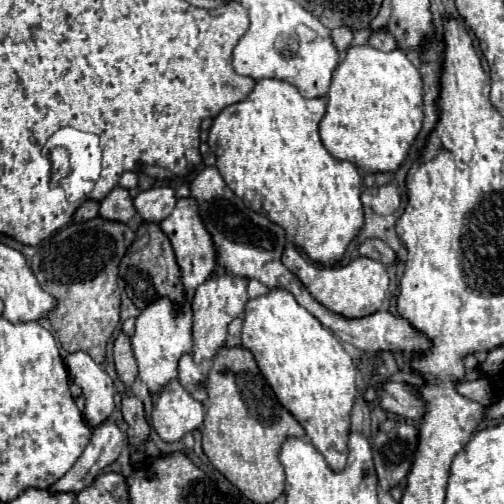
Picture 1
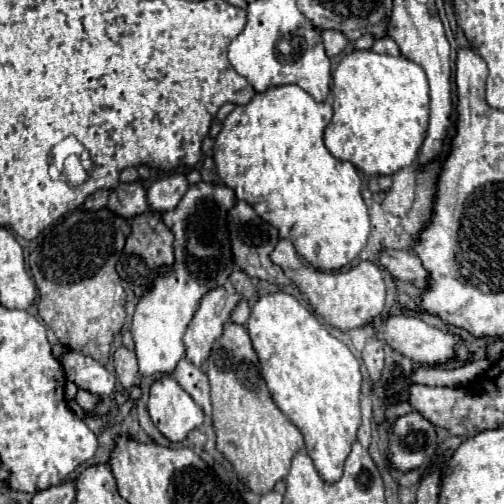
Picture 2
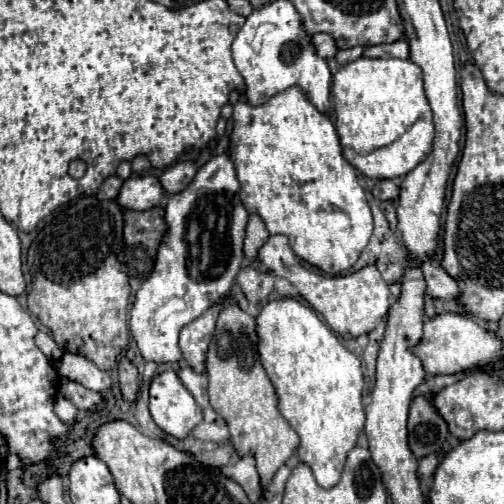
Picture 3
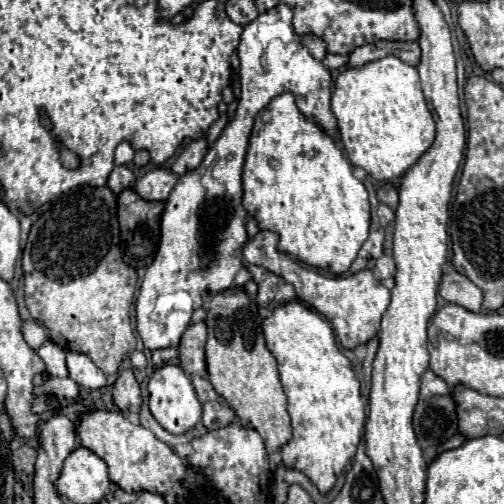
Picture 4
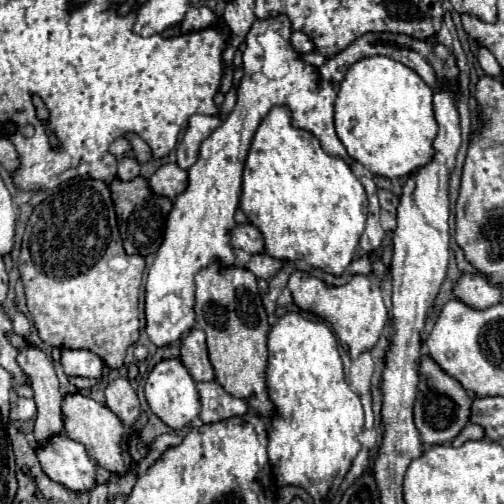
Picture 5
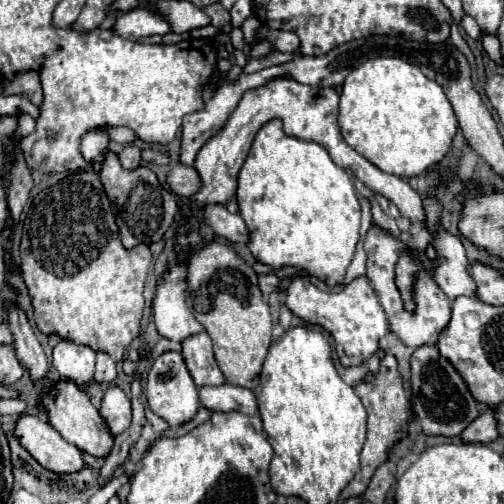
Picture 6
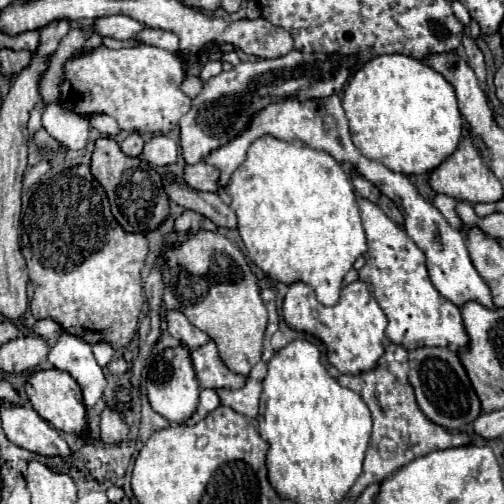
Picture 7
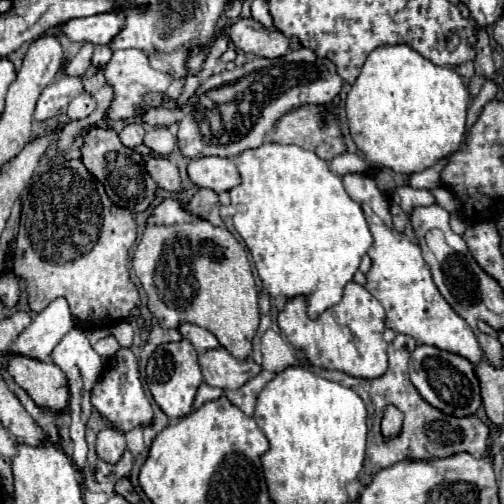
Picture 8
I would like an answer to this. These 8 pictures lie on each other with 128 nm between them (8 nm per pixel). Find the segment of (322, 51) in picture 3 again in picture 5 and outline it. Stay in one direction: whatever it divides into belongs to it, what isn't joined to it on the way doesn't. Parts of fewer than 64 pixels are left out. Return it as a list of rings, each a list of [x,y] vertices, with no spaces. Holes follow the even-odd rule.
[[[292,32],[290,44],[292,44],[292,48],[294,48],[296,52],[300,52],[300,54],[314,50],[314,44],[310,42],[308,36],[304,36],[304,32]]]

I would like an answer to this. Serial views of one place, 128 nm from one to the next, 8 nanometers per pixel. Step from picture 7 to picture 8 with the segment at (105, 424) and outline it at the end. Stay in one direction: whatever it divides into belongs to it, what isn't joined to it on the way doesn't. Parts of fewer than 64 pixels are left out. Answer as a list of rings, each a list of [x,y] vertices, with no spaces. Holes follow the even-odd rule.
[[[114,428],[100,430],[98,440],[96,440],[96,454],[98,454],[98,458],[102,458],[108,464],[116,464],[122,458],[124,450],[126,450],[124,434],[116,432]]]

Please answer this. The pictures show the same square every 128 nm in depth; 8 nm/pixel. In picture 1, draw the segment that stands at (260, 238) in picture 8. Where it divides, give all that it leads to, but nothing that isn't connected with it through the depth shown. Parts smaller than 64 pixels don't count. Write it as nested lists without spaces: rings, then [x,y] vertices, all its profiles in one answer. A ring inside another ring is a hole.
[[[270,78],[260,80],[246,100],[224,108],[214,118],[208,146],[216,154],[216,168],[220,170],[220,176],[248,208],[268,216],[274,224],[282,226],[286,240],[302,248],[312,262],[336,264],[344,258],[348,244],[360,234],[364,226],[364,210],[360,202],[362,178],[352,162],[338,160],[324,148],[318,134],[318,124],[324,114],[324,98],[308,100],[288,82]]]

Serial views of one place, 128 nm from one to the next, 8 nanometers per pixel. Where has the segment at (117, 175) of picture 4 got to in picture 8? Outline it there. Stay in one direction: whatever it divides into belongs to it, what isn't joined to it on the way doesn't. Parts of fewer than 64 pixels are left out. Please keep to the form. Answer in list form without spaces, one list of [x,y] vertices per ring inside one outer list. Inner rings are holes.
[[[132,122],[132,124],[128,124],[128,126],[120,132],[120,140],[122,140],[124,146],[136,148],[136,146],[142,144],[144,132],[146,132],[146,130],[144,130],[144,126],[142,126],[140,122]]]

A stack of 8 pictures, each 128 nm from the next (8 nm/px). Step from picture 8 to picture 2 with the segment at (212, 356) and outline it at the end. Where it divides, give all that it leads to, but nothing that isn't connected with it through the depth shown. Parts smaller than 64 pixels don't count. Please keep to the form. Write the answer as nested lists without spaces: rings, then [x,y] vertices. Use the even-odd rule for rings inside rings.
[[[214,288],[202,298],[200,308],[184,334],[186,358],[194,366],[200,368],[206,362],[214,340],[220,336],[224,322],[230,320],[230,314],[240,298],[242,296],[238,292],[226,292],[224,288]]]

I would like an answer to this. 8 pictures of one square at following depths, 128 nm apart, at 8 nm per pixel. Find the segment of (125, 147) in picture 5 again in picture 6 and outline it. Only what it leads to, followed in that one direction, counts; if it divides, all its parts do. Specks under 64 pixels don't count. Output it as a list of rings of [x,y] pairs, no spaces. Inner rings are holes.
[[[88,130],[82,138],[80,138],[80,152],[86,160],[94,160],[96,156],[102,156],[108,150],[108,142],[110,138],[102,132],[102,130]]]

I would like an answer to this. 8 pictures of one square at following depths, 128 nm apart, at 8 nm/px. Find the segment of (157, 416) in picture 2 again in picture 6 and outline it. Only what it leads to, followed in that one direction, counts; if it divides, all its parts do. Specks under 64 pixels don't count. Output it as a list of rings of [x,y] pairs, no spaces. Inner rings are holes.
[[[164,352],[162,356],[156,358],[154,366],[150,368],[148,380],[146,380],[146,396],[148,404],[154,414],[164,418],[172,428],[192,420],[200,408],[200,398],[198,398],[198,388],[186,368],[186,362],[180,352]]]

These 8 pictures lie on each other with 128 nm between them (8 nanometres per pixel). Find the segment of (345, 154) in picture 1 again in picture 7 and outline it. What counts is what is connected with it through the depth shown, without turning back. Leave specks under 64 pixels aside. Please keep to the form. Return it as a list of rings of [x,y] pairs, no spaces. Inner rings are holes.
[[[384,54],[366,62],[348,82],[342,106],[350,122],[354,146],[362,156],[398,174],[432,172],[448,158],[462,138],[462,114],[454,86],[428,64],[404,56]]]

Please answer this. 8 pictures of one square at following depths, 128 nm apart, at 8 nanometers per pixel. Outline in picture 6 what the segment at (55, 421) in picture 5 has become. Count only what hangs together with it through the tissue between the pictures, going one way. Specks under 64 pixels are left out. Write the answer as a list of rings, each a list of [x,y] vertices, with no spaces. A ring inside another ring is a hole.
[[[6,300],[4,304],[8,308],[8,326],[10,326],[10,332],[14,334],[14,346],[16,346],[18,360],[28,368],[32,380],[46,376],[48,360],[44,356],[44,350],[42,350],[32,326],[28,324],[26,312],[22,308],[12,308],[10,300]]]

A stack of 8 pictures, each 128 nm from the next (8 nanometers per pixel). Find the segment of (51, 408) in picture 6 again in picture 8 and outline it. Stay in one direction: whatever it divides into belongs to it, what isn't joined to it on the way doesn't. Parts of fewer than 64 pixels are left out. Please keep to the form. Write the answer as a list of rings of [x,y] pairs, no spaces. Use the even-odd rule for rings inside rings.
[[[10,354],[8,374],[30,394],[36,404],[48,406],[54,412],[68,406],[68,382],[64,372],[54,362]]]

